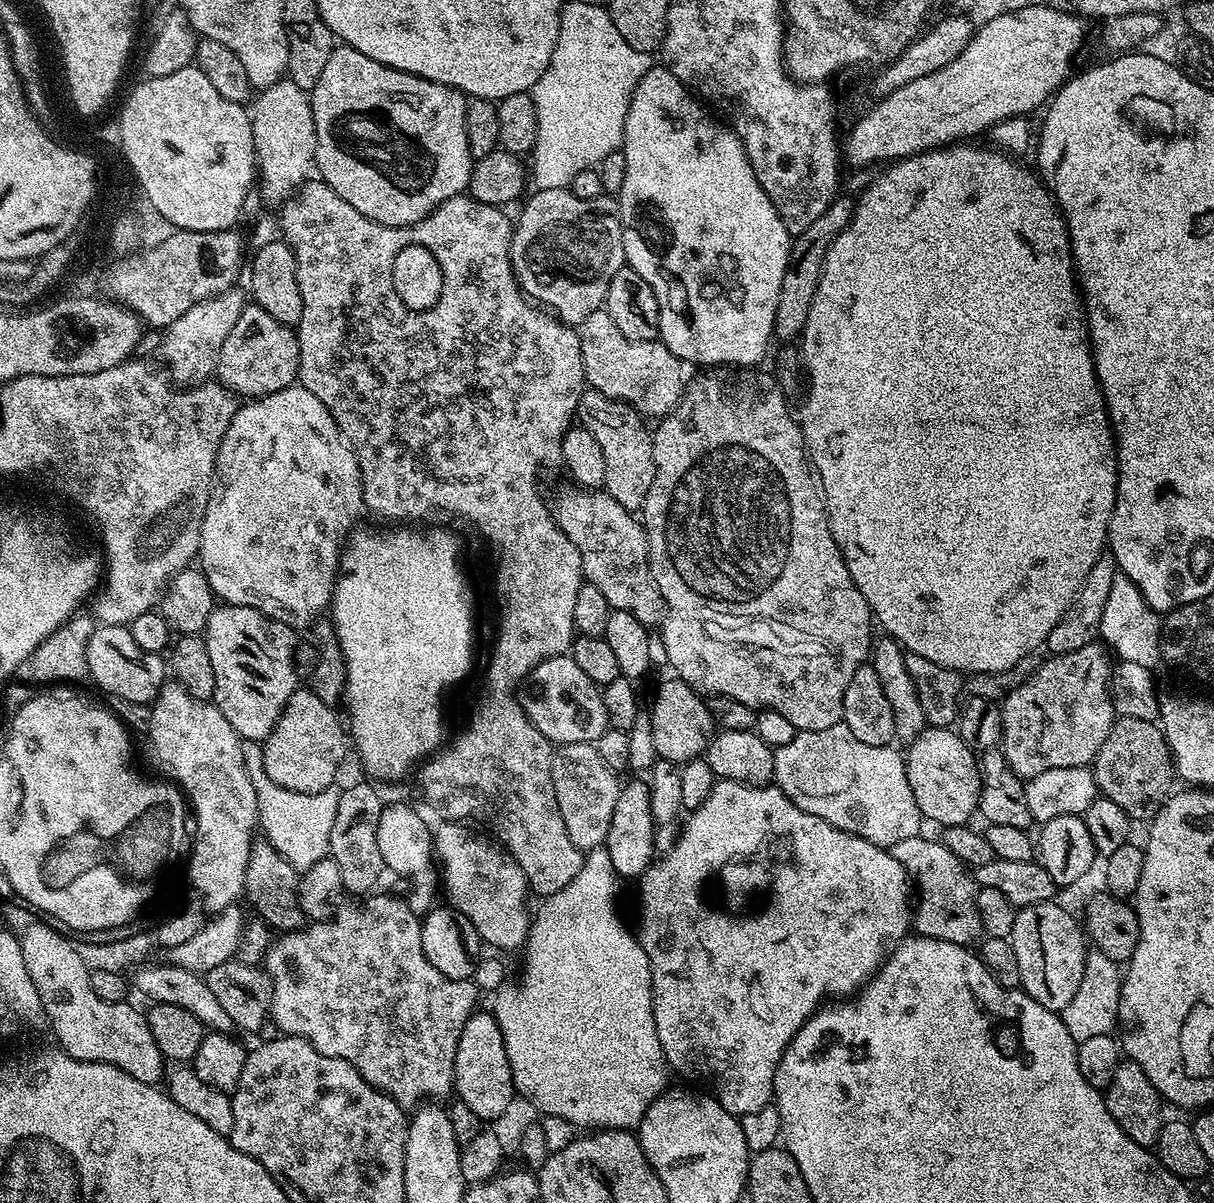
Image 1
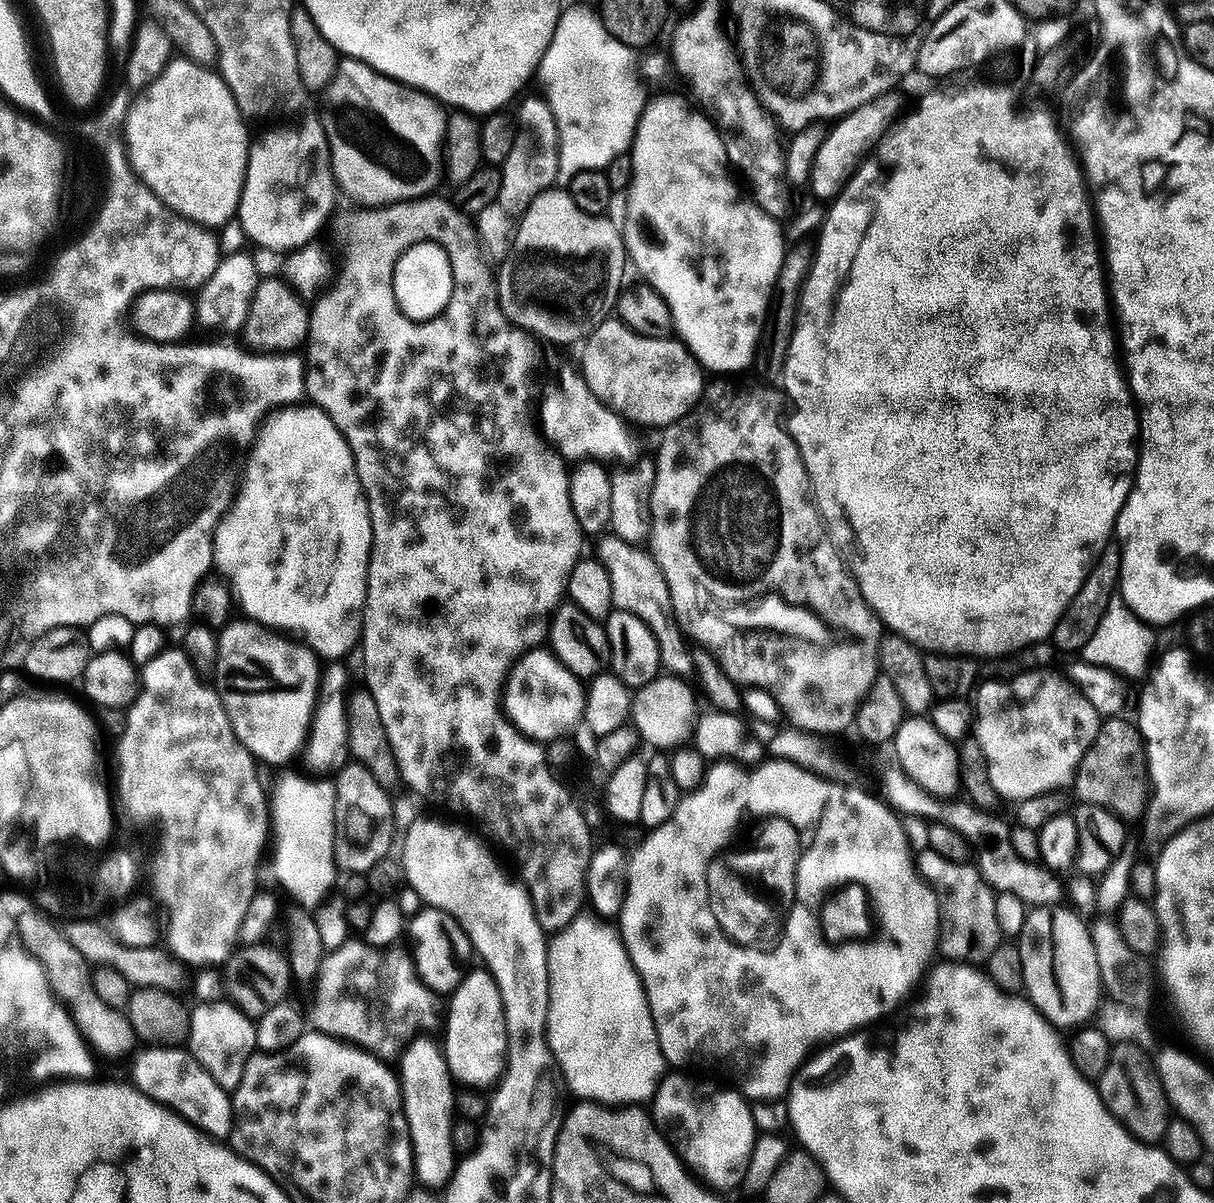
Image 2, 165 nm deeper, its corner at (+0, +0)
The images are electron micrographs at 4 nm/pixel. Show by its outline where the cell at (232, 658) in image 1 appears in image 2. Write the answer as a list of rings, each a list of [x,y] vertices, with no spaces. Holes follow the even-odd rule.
[[[239,619],[219,629],[214,687],[244,749],[257,761],[284,764],[301,755],[309,736],[318,703],[322,664],[303,643],[295,644],[292,638],[284,641],[279,631],[254,620]]]

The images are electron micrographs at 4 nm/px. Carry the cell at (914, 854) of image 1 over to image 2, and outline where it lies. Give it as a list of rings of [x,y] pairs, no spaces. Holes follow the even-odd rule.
[[[929,847],[915,857],[916,867],[924,881],[936,893],[940,903],[940,942],[938,952],[945,961],[954,964],[983,965],[998,950],[1002,933],[998,914],[994,914],[996,892],[980,876],[976,866],[968,862],[950,862]],[[944,955],[944,956],[943,956]]]

